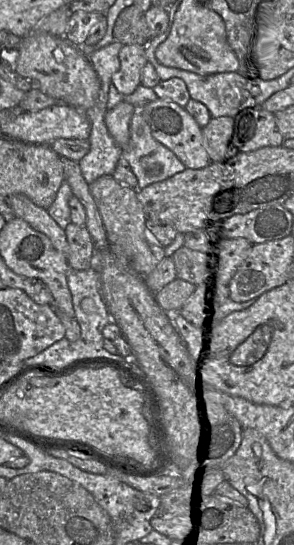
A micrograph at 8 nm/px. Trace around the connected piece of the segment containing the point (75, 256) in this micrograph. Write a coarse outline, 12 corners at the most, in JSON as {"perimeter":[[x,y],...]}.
{"perimeter":[[64,228],[70,270],[89,269],[94,243],[87,228]]}

